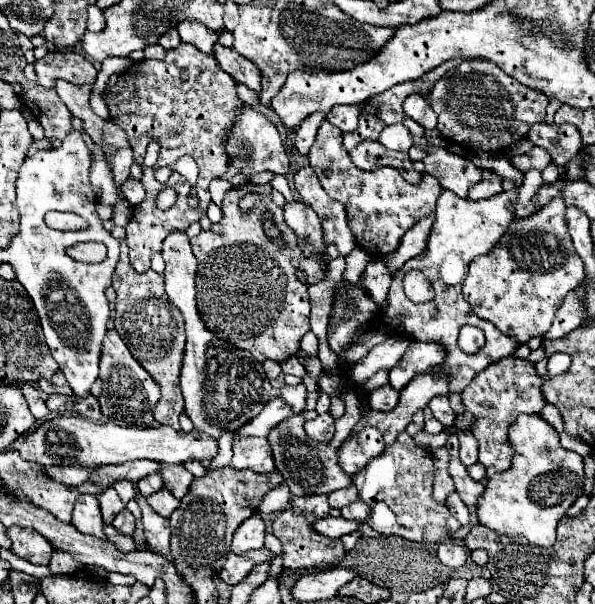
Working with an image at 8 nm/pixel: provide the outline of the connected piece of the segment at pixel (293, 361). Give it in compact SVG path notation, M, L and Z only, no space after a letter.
M293 356L293 358L289 358L287 362L283 362L281 364L281 368L283 368L283 372L285 374L295 374L295 376L299 376L299 378L303 378L305 374L307 374L307 370L297 362L297 358Z

